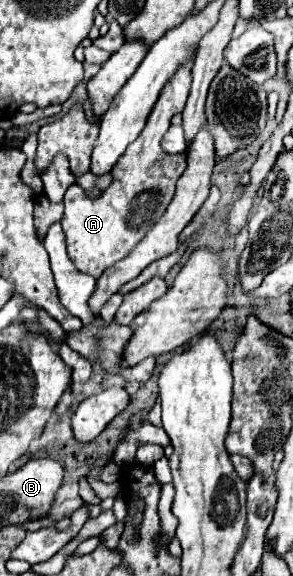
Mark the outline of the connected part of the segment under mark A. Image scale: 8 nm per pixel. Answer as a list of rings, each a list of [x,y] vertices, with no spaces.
[[[192,61],[182,65],[178,73],[166,83],[166,87],[160,93],[158,103],[154,105],[148,125],[138,135],[138,139],[128,147],[126,155],[118,159],[118,163],[112,169],[112,185],[104,189],[98,197],[90,199],[86,197],[86,191],[72,183],[66,197],[64,197],[64,217],[62,217],[62,229],[66,233],[68,243],[68,257],[74,263],[74,267],[82,273],[88,273],[92,277],[100,277],[110,265],[122,261],[126,253],[146,237],[146,233],[154,227],[154,223],[162,217],[166,207],[170,205],[176,181],[186,169],[186,155],[168,155],[160,141],[164,133],[170,127],[172,115],[182,111],[186,105],[186,97],[190,93],[190,69]]]

